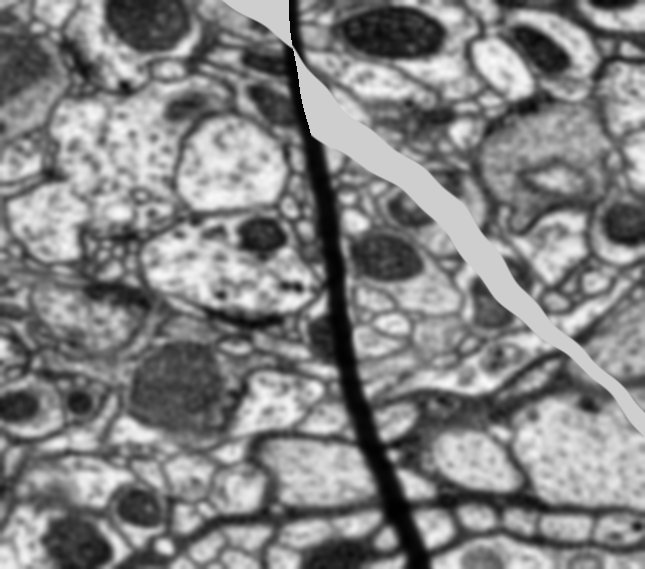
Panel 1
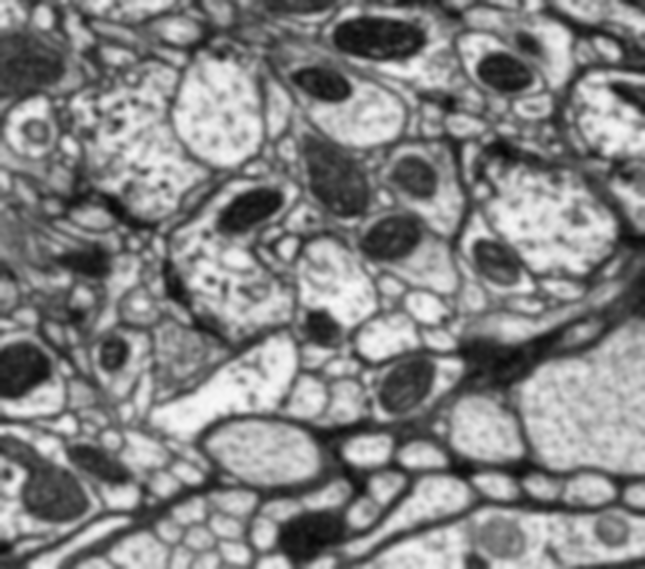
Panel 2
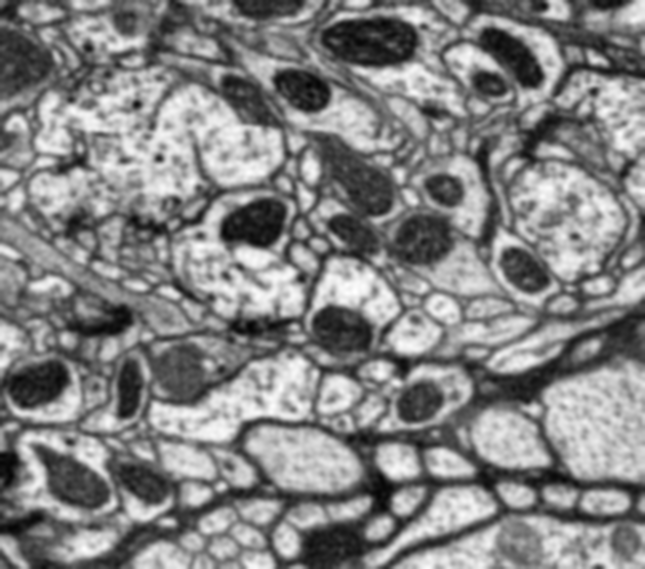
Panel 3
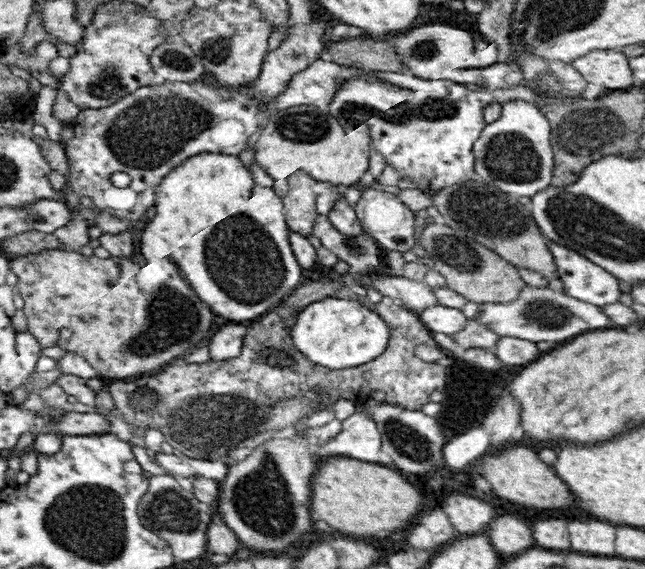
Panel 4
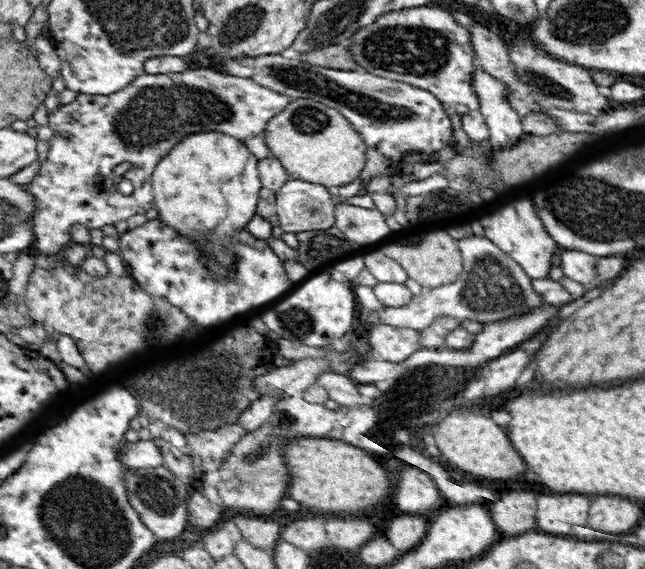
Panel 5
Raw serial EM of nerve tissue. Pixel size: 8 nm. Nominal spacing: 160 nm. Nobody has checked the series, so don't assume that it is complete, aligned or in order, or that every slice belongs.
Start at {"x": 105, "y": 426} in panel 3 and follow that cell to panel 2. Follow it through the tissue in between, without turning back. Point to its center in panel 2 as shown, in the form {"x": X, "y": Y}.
{"x": 117, "y": 359}

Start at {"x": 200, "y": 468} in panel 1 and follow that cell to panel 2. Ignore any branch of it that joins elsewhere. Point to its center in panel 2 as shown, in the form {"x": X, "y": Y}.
{"x": 142, "y": 454}

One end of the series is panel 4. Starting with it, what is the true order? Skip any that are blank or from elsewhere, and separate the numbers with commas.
4, 5, 1, 3, 2

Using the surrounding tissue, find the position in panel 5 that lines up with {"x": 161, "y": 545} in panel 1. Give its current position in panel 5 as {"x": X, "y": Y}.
{"x": 171, "y": 523}

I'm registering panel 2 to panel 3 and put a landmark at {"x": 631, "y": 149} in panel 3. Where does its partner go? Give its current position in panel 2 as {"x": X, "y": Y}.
{"x": 613, "y": 151}

